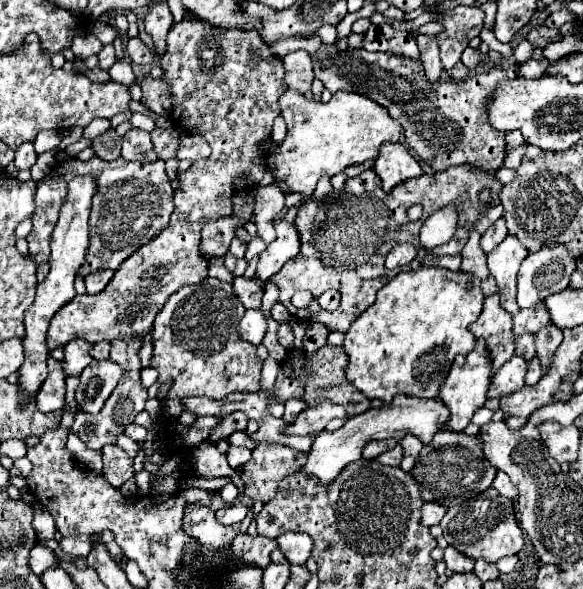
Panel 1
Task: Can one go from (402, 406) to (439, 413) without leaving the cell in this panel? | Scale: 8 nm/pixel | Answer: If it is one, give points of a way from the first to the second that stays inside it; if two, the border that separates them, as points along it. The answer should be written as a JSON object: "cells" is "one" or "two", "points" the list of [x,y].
{"cells":"one","points":[[420,415]]}

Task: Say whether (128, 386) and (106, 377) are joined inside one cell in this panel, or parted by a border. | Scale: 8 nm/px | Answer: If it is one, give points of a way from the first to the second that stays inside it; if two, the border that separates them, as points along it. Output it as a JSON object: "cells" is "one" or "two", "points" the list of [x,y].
{"cells":"two","points":[[79,410],[88,414],[98,414],[112,395],[114,388],[118,385],[122,369],[119,369],[119,365],[109,359]]}

